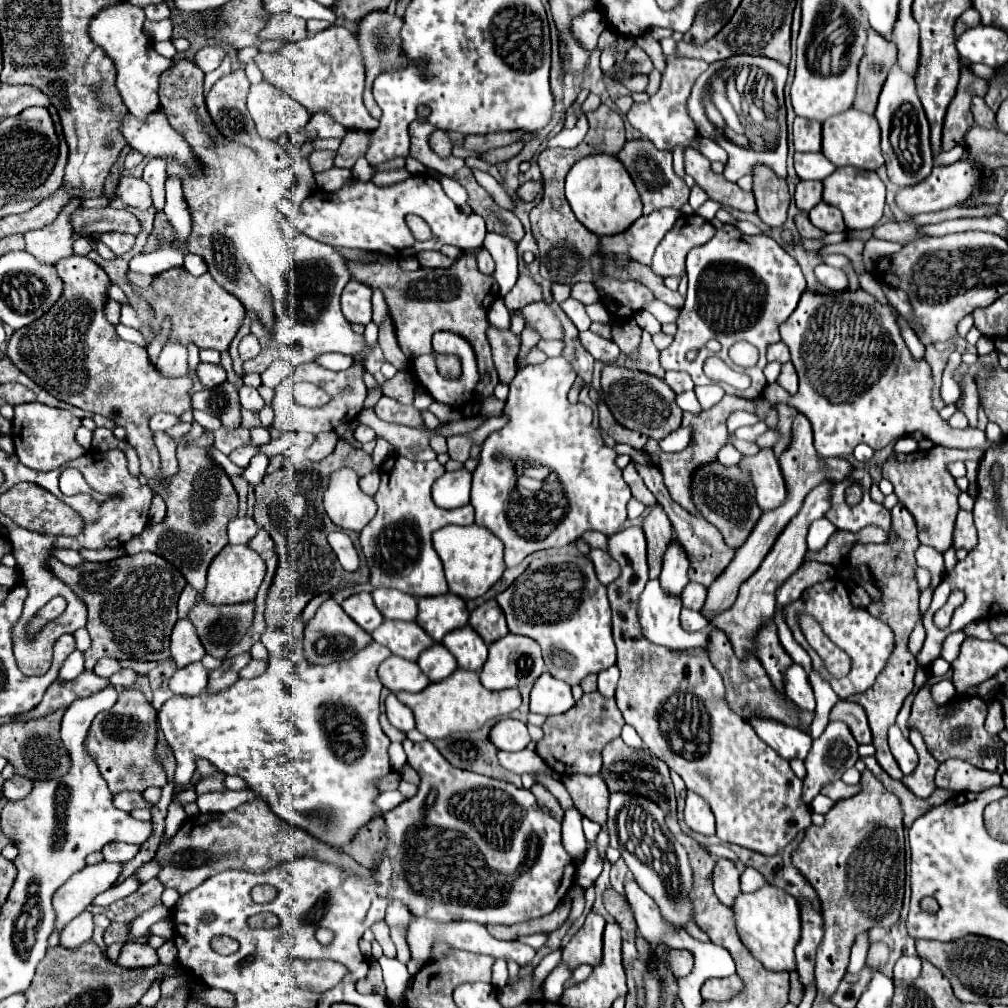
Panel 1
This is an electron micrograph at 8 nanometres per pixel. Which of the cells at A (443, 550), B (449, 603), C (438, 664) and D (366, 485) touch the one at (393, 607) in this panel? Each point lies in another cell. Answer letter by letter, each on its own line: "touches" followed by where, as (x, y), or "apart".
A: apart
B: touches (417, 609)
C: apart
D: apart

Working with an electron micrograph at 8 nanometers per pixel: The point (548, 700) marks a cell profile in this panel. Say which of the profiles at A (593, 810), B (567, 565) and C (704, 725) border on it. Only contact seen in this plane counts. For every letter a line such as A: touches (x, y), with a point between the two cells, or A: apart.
A: apart
B: touches (558, 678)
C: apart

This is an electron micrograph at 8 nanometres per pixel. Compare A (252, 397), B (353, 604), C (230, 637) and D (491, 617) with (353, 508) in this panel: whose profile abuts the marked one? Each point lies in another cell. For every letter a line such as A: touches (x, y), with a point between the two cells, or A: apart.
A: apart
B: apart
C: apart
D: apart

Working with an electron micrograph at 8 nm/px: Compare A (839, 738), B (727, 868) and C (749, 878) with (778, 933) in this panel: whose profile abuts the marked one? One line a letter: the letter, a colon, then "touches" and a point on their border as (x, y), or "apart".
A: apart
B: touches (735, 899)
C: touches (754, 890)

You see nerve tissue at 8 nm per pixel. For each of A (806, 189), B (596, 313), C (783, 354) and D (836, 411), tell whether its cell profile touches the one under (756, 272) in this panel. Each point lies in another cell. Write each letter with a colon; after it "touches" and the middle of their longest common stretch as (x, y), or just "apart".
A: apart
B: apart
C: touches (767, 347)
D: touches (789, 315)

